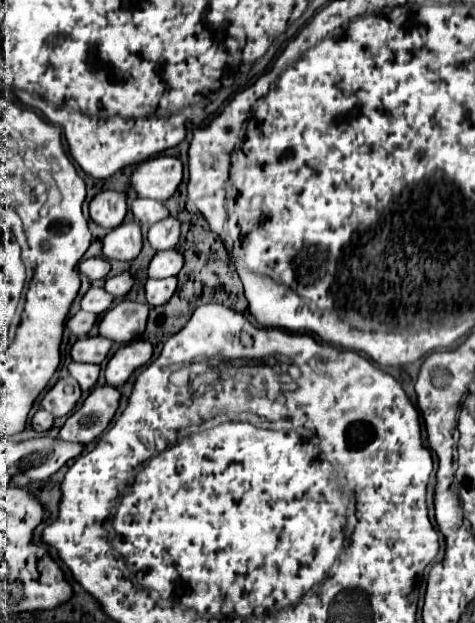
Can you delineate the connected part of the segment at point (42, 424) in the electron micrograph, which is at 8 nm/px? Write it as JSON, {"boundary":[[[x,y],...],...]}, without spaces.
{"boundary":[[[39,409],[39,411],[33,415],[33,419],[31,419],[31,427],[33,427],[37,433],[49,431],[51,425],[53,425],[53,415],[49,415],[49,413],[43,411],[43,409]]]}

